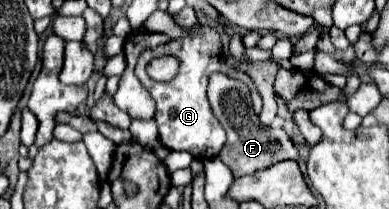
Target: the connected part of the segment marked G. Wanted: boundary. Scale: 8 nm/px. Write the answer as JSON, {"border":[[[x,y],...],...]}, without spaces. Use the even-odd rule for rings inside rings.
{"border":[[[197,24],[193,28],[189,28],[189,34],[183,38],[175,38],[169,40],[167,44],[161,44],[157,48],[147,48],[141,52],[139,62],[135,66],[135,74],[141,80],[141,84],[151,92],[153,100],[157,102],[157,112],[155,112],[155,122],[159,126],[159,138],[163,142],[163,146],[167,146],[169,150],[185,150],[189,154],[193,154],[197,160],[205,160],[211,156],[217,156],[219,150],[225,144],[225,130],[219,124],[219,120],[213,116],[209,100],[207,100],[207,82],[209,82],[209,74],[221,70],[231,74],[237,80],[243,80],[251,94],[253,94],[253,108],[259,114],[263,100],[261,94],[257,92],[257,86],[253,84],[253,80],[235,68],[229,68],[225,64],[223,58],[223,42],[221,36],[215,28],[207,26],[207,24]],[[161,54],[173,54],[181,60],[181,72],[177,74],[177,78],[173,82],[155,82],[147,76],[145,66],[151,62],[151,58],[161,56]]]}

